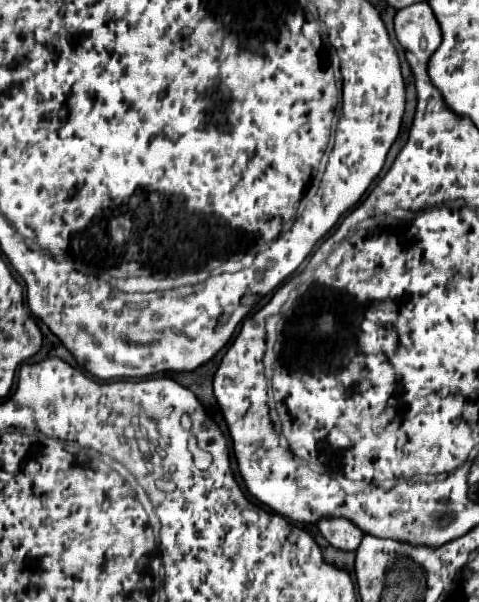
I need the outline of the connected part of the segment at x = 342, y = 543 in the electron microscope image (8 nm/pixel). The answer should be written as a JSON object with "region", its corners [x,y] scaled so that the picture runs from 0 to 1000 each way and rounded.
{"region":[[[670,859],[662,872],[674,892],[704,912],[741,915],[754,902],[758,882],[749,882],[745,872],[729,869],[724,859]]]}

